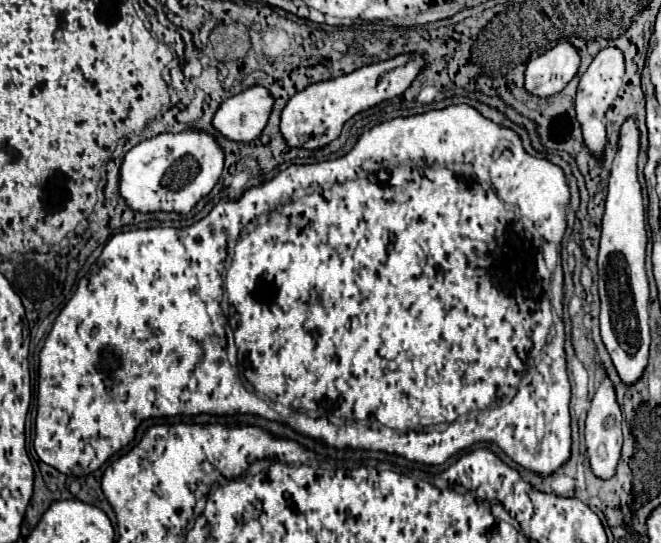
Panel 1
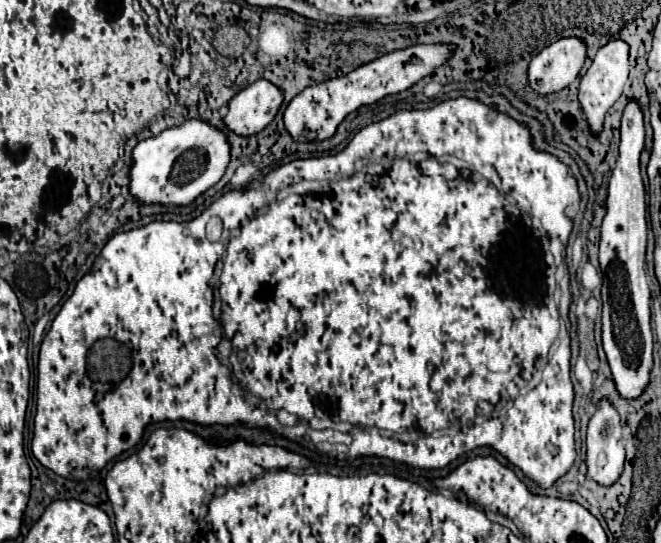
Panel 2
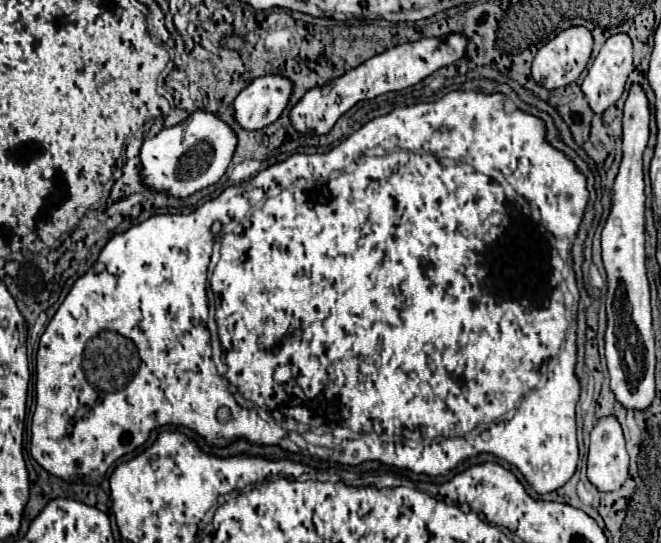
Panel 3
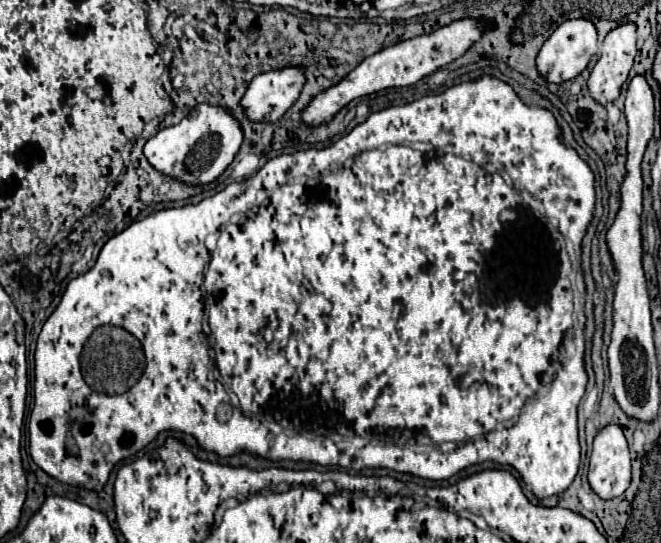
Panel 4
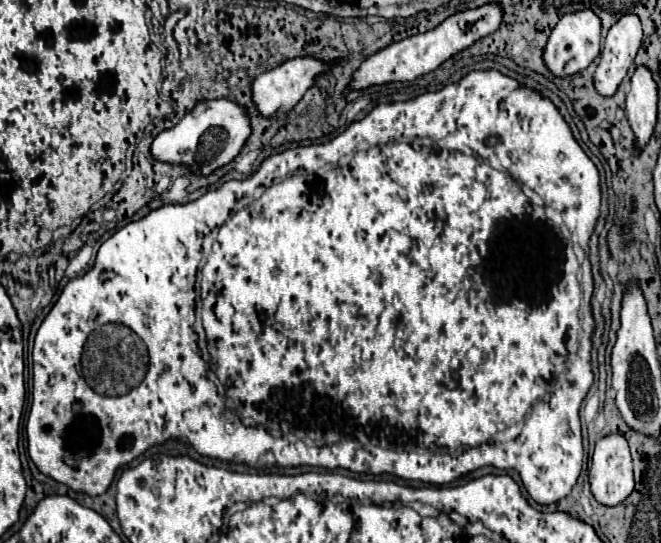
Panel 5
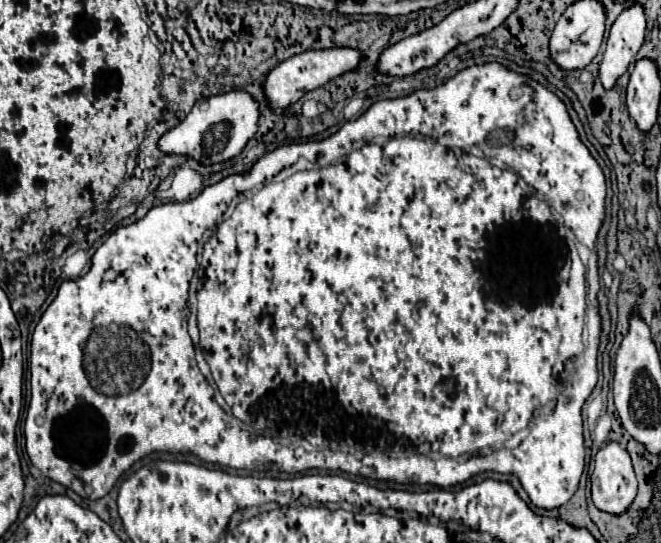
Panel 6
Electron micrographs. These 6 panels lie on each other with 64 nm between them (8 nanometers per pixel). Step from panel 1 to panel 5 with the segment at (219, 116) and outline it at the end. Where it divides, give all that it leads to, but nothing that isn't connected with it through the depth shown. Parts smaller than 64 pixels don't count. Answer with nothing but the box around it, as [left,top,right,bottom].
[252,58,320,118]

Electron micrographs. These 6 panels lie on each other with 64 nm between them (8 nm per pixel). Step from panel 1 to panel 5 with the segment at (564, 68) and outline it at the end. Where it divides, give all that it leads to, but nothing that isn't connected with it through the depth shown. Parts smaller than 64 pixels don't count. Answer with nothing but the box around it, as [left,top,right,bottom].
[544,10,600,76]

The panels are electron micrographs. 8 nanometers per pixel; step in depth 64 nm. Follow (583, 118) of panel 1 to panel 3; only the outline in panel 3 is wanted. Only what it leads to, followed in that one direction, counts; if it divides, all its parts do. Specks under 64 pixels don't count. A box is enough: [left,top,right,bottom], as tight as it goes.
[582,34,632,116]

